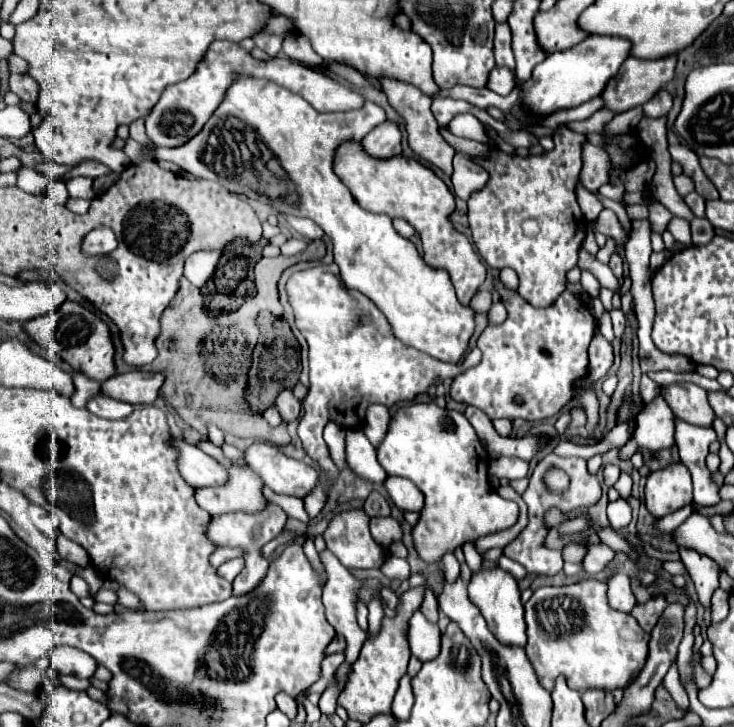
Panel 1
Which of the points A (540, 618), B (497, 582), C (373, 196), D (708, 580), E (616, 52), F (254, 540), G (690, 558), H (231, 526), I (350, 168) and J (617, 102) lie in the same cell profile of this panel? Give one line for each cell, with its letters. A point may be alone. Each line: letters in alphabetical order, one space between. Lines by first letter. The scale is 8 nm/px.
A
B
C I
D G
E
F H
J

